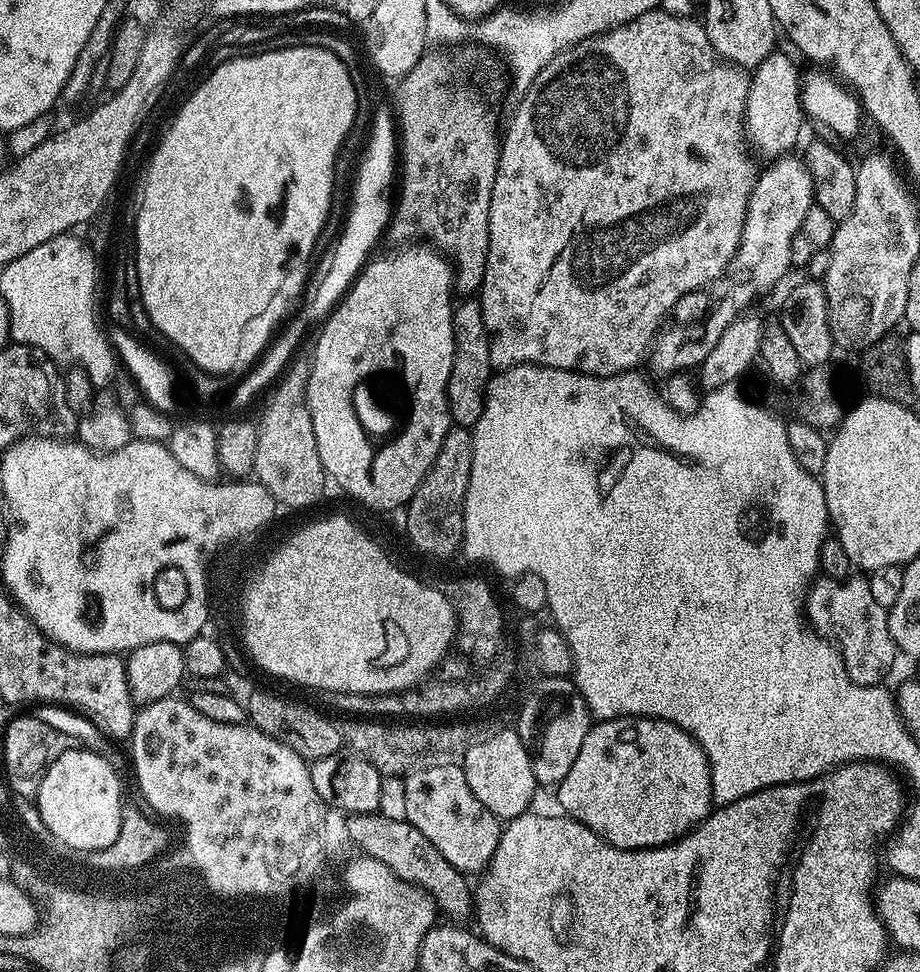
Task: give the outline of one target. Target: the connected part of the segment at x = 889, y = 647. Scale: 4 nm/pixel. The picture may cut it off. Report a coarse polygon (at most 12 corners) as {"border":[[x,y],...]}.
{"border":[[852,574],[817,579],[802,608],[846,674],[883,681],[898,657],[888,608]]}

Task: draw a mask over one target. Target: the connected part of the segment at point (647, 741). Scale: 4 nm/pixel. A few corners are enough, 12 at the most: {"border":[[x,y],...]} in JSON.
{"border":[[653,716],[593,723],[559,808],[619,849],[710,815],[712,768]]}

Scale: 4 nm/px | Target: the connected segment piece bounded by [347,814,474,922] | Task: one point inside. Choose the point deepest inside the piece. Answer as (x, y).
(396, 843)

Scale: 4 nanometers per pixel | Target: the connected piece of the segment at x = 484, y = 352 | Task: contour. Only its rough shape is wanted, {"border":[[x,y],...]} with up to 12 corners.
{"border":[[479,299],[455,305],[453,425],[471,429],[494,375]]}

